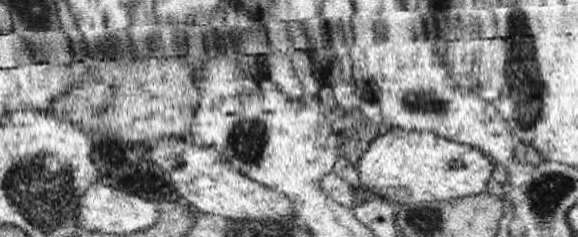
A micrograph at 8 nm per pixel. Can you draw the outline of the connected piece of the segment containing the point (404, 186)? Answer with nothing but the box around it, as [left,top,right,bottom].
[357,126,496,204]

